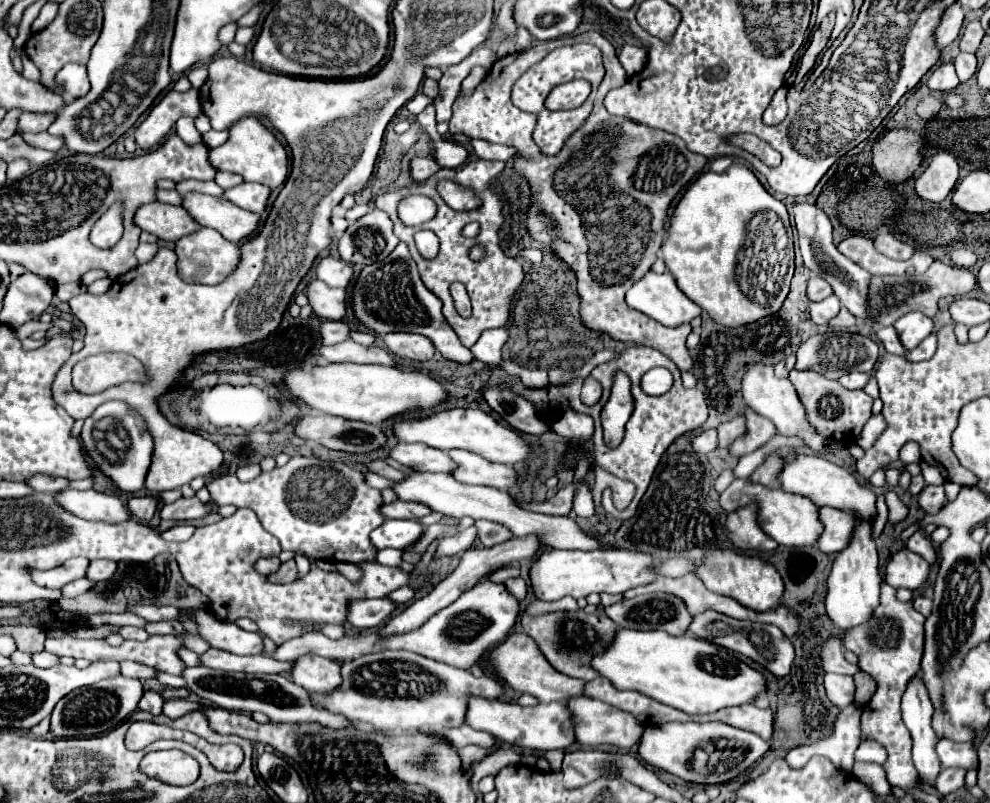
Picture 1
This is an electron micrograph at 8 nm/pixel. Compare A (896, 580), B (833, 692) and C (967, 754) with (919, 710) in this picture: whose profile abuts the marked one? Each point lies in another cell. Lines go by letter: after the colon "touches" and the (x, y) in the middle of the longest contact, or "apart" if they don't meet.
A: apart
B: apart
C: touches (937, 754)

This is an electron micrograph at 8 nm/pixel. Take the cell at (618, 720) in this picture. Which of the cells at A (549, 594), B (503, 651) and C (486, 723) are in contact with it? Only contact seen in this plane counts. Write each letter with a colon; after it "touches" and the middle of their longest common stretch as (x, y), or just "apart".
A: apart
B: touches (572, 697)
C: touches (570, 720)

